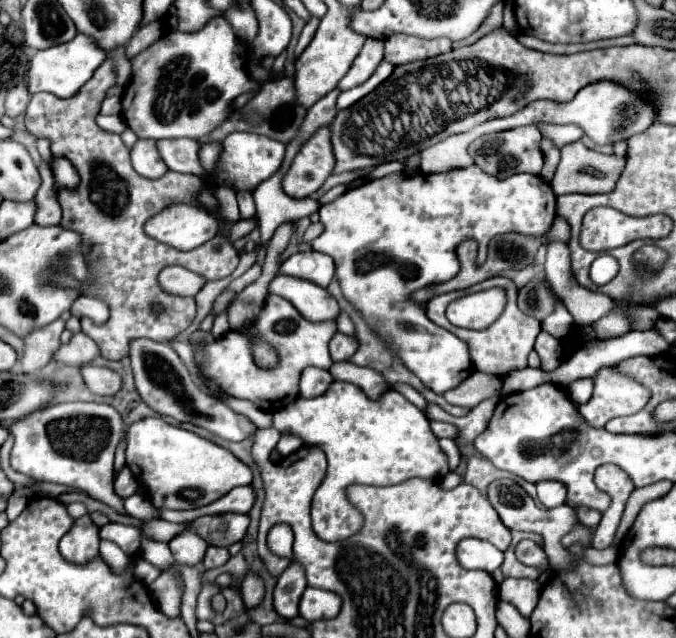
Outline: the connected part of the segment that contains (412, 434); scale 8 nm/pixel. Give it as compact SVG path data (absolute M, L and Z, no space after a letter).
M332 382L330 388L318 398L296 398L284 410L274 414L274 428L278 432L292 432L300 436L306 444L318 446L324 450L327 458L325 478L312 498L312 528L320 540L336 542L346 540L363 525L363 517L351 503L345 503L346 488L350 484L368 484L368 486L388 486L398 484L408 478L442 478L450 472L448 458L438 446L438 438L432 434L426 416L408 402L400 392L386 392L380 400L370 400L358 386L350 382Z

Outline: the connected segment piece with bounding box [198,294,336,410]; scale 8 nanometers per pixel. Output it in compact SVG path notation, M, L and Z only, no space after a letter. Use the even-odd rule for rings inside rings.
M270 294L268 302L256 322L258 334L268 340L280 354L280 362L272 370L262 370L254 364L250 354L250 340L240 332L228 332L228 336L208 344L198 356L204 372L230 396L244 398L264 410L280 410L298 396L300 374L308 366L332 366L328 354L328 342L336 334L336 322L310 322L306 320L286 298Z

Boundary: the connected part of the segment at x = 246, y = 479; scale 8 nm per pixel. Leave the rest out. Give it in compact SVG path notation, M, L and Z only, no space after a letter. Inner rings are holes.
M146 418L134 422L128 428L126 459L134 478L138 480L138 484L146 486L148 496L156 508L170 510L202 508L228 494L232 488L246 486L252 482L252 470L242 460L238 460L230 450L184 428L176 428L164 422L162 418Z

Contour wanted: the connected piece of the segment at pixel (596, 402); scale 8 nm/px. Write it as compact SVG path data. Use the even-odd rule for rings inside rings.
M604 366L594 374L594 394L582 404L582 416L590 426L604 428L604 424L616 416L636 414L648 400L648 388L632 376L618 372L616 366Z

